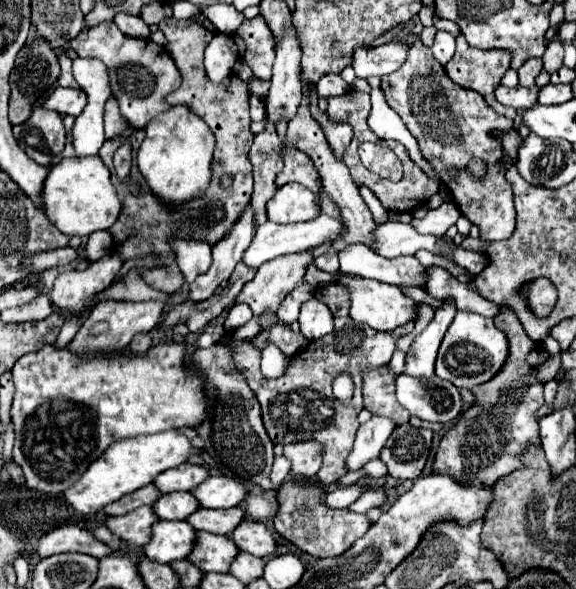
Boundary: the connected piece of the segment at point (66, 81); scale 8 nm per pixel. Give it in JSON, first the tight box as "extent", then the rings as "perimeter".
{"extent":[58,51,78,88],"perimeter":[[[65,51],[59,53],[59,61],[61,61],[61,73],[58,77],[58,84],[62,87],[77,88],[78,85],[71,75],[71,59],[65,55]]]}

